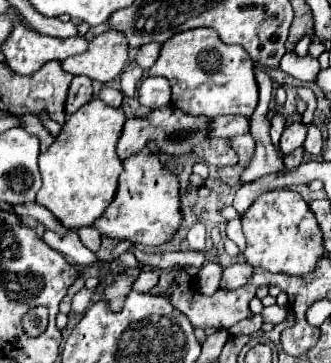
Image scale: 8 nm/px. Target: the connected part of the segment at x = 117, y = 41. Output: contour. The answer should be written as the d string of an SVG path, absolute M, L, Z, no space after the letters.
M110 29L90 41L88 51L62 61L72 75L88 75L94 81L108 83L122 73L128 59L128 39L122 31Z

